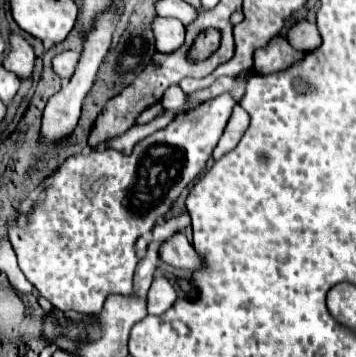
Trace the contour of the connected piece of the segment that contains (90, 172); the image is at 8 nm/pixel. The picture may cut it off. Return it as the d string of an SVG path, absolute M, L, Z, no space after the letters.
M220 95L216 99L204 101L196 109L176 115L170 125L136 143L130 155L124 155L116 149L96 149L90 155L74 155L66 159L64 165L50 177L46 201L28 213L32 215L32 223L38 223L42 219L42 239L40 231L36 231L34 239L34 287L38 289L40 297L48 299L60 311L94 315L94 311L102 311L108 295L136 295L136 239L142 233L152 231L156 219L164 217L180 193L204 173L234 105L236 101L230 95Z

